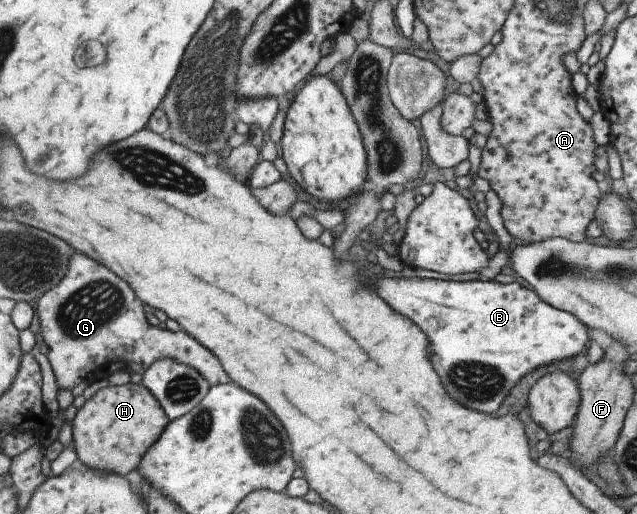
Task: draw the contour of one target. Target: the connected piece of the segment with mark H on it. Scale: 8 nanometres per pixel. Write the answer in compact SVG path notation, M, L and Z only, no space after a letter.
M128 382L125 385L101 388L85 400L71 420L71 444L76 452L76 463L84 464L92 470L104 470L124 476L136 468L145 450L160 436L168 421L159 402L141 384Z

